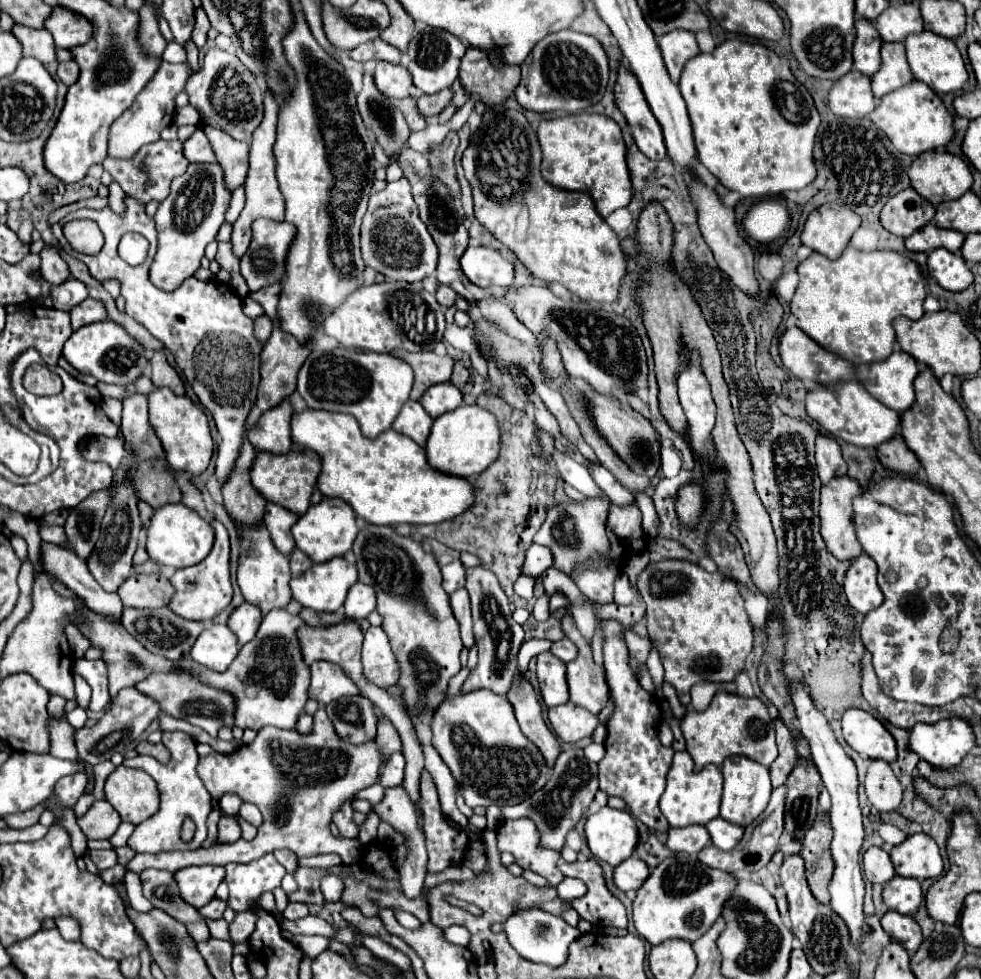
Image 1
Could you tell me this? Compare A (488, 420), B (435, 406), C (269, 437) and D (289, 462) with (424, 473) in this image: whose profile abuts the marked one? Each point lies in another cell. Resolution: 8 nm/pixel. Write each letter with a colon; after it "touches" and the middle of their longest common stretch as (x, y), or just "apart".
A: touches (440, 471)
B: apart
C: touches (290, 430)
D: touches (315, 455)

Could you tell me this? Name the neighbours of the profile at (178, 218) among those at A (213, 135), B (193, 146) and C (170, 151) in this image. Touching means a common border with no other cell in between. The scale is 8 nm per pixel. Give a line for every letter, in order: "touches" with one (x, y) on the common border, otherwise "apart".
A: touches (223, 178)
B: touches (202, 162)
C: touches (172, 181)

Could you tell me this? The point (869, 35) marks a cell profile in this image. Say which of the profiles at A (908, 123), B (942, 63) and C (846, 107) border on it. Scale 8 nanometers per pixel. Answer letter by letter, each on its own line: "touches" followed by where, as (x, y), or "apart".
A: apart
B: apart
C: touches (862, 73)

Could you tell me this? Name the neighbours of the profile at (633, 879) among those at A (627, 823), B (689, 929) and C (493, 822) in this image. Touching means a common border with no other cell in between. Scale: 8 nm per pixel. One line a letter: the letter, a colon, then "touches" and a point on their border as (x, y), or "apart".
A: touches (624, 860)
B: touches (644, 881)
C: apart

